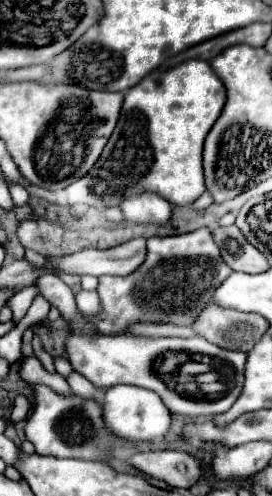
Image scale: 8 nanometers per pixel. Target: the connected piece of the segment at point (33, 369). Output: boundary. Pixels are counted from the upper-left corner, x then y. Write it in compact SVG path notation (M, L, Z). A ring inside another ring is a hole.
M23 355L23 361L19 361L19 377L27 383L43 383L43 385L49 385L53 387L55 391L59 393L71 393L67 381L63 375L59 373L51 373L47 371L41 361L37 357L25 357Z

